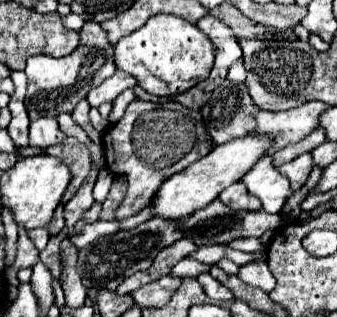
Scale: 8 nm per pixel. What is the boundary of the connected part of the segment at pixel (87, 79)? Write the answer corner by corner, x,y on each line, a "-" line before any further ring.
87,21
81,29
81,45
67,57
53,59
47,55
35,55
27,59
25,75
29,79
27,87
27,113
35,121
39,117
59,117
59,113
71,113
75,105
87,97
87,93
97,87
103,79
115,73
113,47
107,41
107,33
95,21

